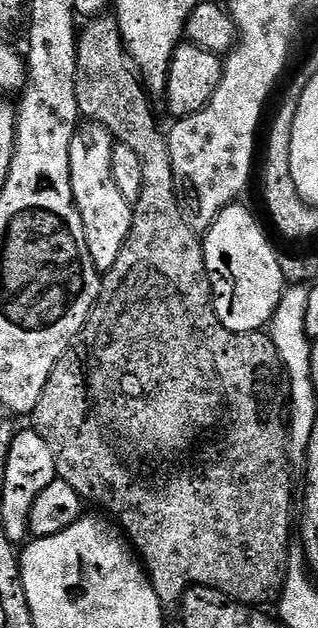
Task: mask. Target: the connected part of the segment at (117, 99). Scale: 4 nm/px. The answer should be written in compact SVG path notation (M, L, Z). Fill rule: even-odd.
M100 16L90 19L86 23L87 26L78 31L77 34L77 76L75 77L75 87L77 88L77 104L79 105L80 115L86 121L99 122L111 133L112 139L116 143L124 142L129 144L129 148L133 148L133 152L137 152L137 156L141 159L141 166L145 168L145 184L143 191L138 200L133 203L135 211L135 223L131 229L131 234L127 238L125 248L121 252L121 256L117 256L117 264L113 264L113 268L106 271L102 275L101 285L99 287L99 298L95 302L95 307L91 310L90 316L87 317L87 323L83 325L83 330L79 333L78 338L72 342L70 348L63 353L61 360L53 368L53 372L49 376L49 384L45 388L45 392L41 392L41 400L37 400L37 408L29 415L30 425L39 433L41 440L45 440L45 444L49 444L49 448L53 448L55 453L55 473L62 481L65 481L73 487L83 498L84 503L95 506L104 506L108 510L106 513L117 523L118 529L129 539L130 545L137 551L138 557L141 559L147 577L151 579L153 588L157 592L160 602L164 607L175 608L183 601L183 593L190 586L208 586L209 588L217 588L221 592L225 592L237 602L243 602L245 605L252 608L266 607L266 602L274 603L279 597L279 592L283 588L283 581L287 575L287 559L289 557L289 549L287 545L291 542L291 534L293 538L293 518L291 522L291 461L292 455L289 453L289 431L285 421L285 415L289 410L289 383L286 373L283 368L283 361L279 358L279 349L273 344L270 333L256 332L253 334L242 334L241 332L229 332L229 328L225 328L225 324L221 324L221 320L215 311L215 301L211 298L211 281L207 275L205 268L205 256L203 255L203 238L195 233L195 229L189 225L187 218L183 214L183 203L180 199L179 192L175 188L175 177L173 176L173 168L171 167L171 157L169 156L169 148L167 147L168 135L159 131L159 122L155 119L155 110L151 107L153 102L152 95L147 93L147 87L143 85L142 77L139 69L135 66L135 61L127 55L127 49L123 43L121 36L121 28L117 24L117 20L113 16Z

